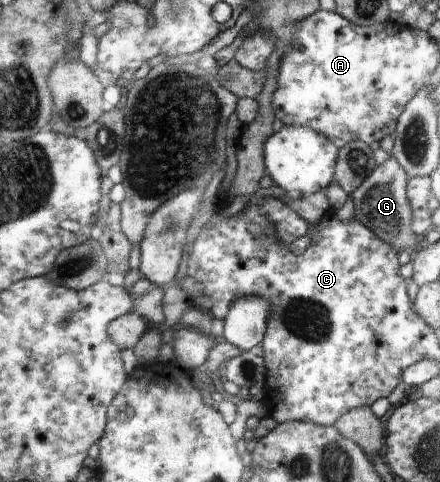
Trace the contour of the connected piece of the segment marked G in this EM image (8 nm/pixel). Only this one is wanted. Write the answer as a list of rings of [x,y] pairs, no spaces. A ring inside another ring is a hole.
[[[379,148],[373,153],[376,168],[350,194],[355,206],[355,220],[368,227],[385,243],[399,251],[406,248],[416,249],[421,245],[422,241],[414,234],[411,227],[413,212],[407,197],[407,180],[409,176],[398,164],[398,161],[391,156],[391,152]]]

